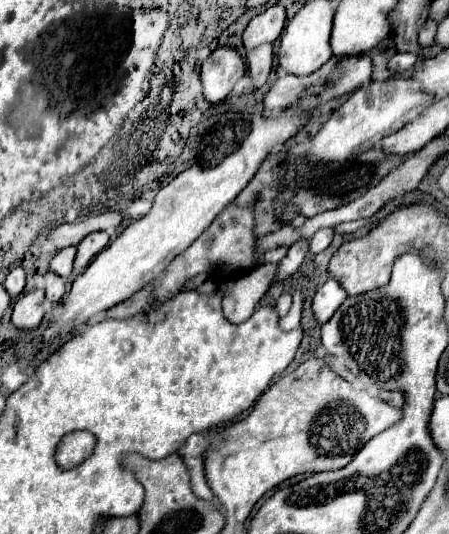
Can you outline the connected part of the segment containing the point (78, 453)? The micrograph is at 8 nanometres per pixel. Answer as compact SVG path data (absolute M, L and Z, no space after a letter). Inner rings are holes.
M89 431L67 433L55 451L55 461L61 469L73 469L87 459L95 449L95 437Z

